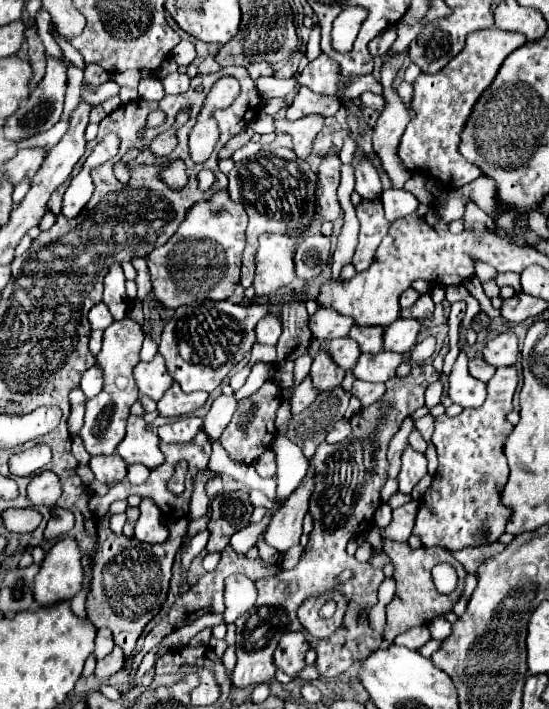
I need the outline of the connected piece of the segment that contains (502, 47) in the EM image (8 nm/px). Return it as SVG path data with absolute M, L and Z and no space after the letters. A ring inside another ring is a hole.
M496 27L474 31L466 37L464 49L436 75L418 75L410 103L414 117L410 119L398 147L400 163L406 169L418 171L420 175L430 177L448 189L460 189L462 185L482 175L476 165L468 163L458 153L460 133L474 103L478 101L480 93L492 83L502 61L524 43L526 39L522 33L510 33Z

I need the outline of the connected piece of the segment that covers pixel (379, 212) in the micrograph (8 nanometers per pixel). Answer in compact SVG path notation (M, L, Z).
M362 199L356 205L356 213L360 221L360 239L358 239L358 247L356 247L352 265L356 267L356 271L364 271L374 261L374 253L378 245L382 243L384 235L388 233L390 223L384 217L380 199L374 199L374 201Z

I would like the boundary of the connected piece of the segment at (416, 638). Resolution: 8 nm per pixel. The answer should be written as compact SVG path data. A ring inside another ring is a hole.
M414 627L402 635L398 635L394 639L396 645L404 645L408 649L414 649L418 651L422 645L426 645L430 641L430 633L428 633L428 627Z

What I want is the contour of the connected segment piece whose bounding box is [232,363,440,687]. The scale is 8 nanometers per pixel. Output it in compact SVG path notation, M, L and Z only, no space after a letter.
M414 363L408 377L394 377L394 379L386 381L386 393L384 393L384 399L380 399L380 403L372 403L372 407L364 407L362 411L358 411L350 419L352 433L348 435L348 439L344 439L336 445L330 445L324 441L316 449L314 457L310 459L310 465L316 471L316 491L312 493L312 499L308 505L308 513L314 519L314 529L310 533L310 541L308 541L296 569L280 571L272 577L260 577L256 581L256 587L258 587L256 605L250 611L246 611L240 619L236 619L234 625L236 625L236 657L238 657L238 661L236 661L236 669L232 673L232 683L236 687L250 687L250 685L266 683L274 677L272 675L274 673L272 655L274 655L274 649L278 647L278 641L284 633L300 631L309 639L310 636L304 632L304 627L300 625L296 613L300 609L300 603L304 603L304 599L310 599L312 595L340 591L348 599L348 606L341 626L335 631L335 636L322 639L322 649L318 649L320 651L318 659L322 661L322 669L318 671L320 675L336 677L336 675L344 673L354 661L362 661L362 659L366 659L366 655L376 651L376 647L382 647L382 635L378 635L374 629L370 629L368 613L378 603L376 595L378 595L380 583L384 581L384 573L380 567L374 567L370 563L358 563L354 557L350 557L346 553L346 543L354 535L360 535L370 527L370 519L374 517L372 513L382 505L380 489L386 481L386 471L388 471L388 459L386 459L388 443L394 437L394 433L400 429L402 419L424 405L426 387L438 379L440 379L440 373L430 363Z

